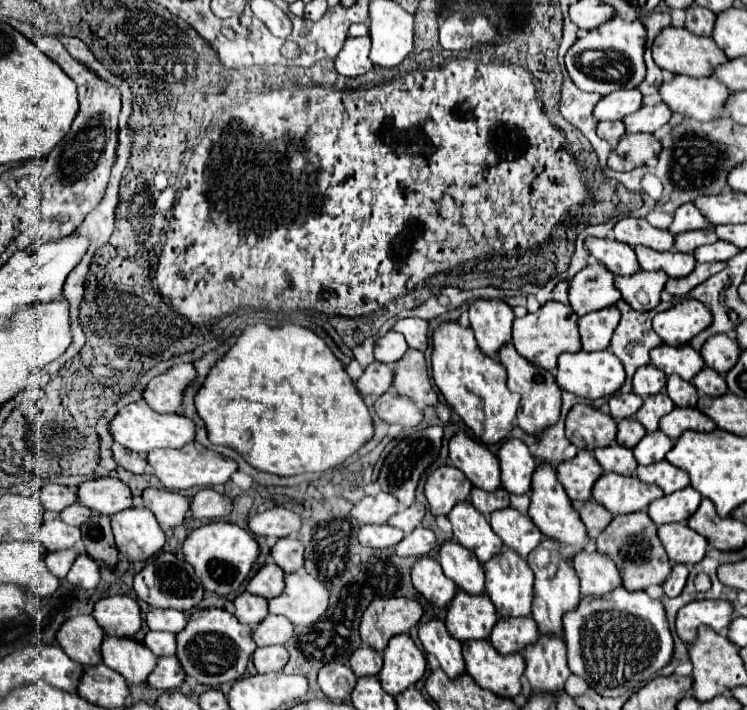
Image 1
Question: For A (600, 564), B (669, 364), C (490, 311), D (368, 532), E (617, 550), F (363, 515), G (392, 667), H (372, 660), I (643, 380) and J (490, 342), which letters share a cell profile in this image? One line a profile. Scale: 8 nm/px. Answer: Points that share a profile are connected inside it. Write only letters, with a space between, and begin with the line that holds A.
A
B
C J
D
E
F
G
H
I

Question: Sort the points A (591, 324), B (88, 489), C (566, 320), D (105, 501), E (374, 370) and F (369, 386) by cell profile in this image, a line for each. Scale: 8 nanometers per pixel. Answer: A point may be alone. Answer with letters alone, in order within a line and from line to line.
A
B D
C
E F

